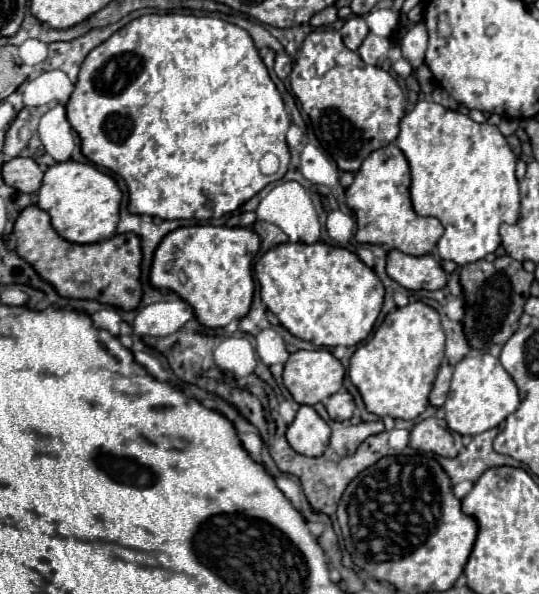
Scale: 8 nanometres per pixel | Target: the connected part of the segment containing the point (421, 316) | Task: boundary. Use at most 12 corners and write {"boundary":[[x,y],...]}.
{"boundary":[[423,302],[391,310],[353,356],[369,412],[429,406],[445,332]]}

